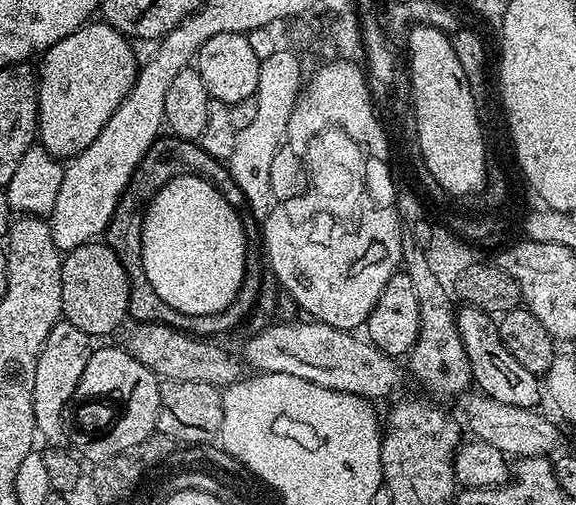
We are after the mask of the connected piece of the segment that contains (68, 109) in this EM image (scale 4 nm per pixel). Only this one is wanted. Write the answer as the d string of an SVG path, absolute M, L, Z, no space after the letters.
M91 20L65 36L48 50L42 51L43 63L37 66L39 88L39 120L37 138L43 149L53 158L70 160L84 150L105 128L114 112L130 93L137 75L137 61L131 51L132 43L127 35L117 32L102 20Z

